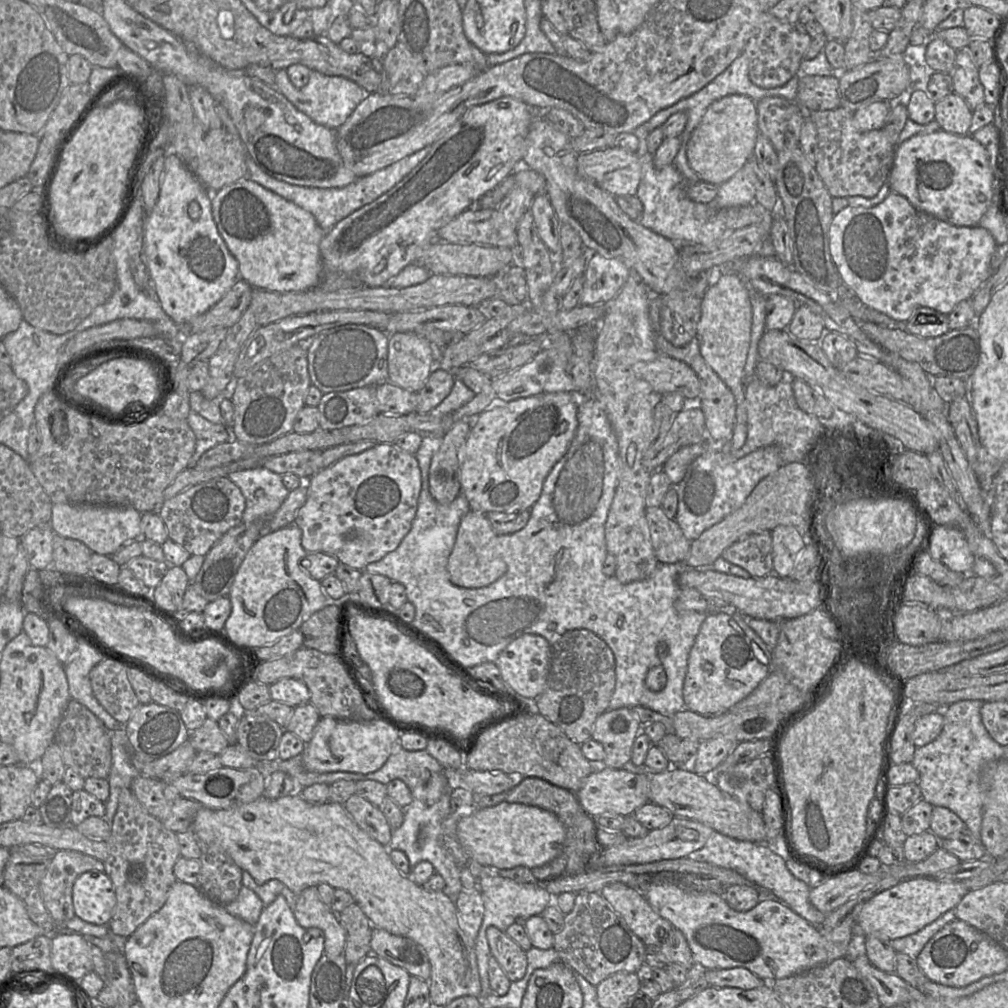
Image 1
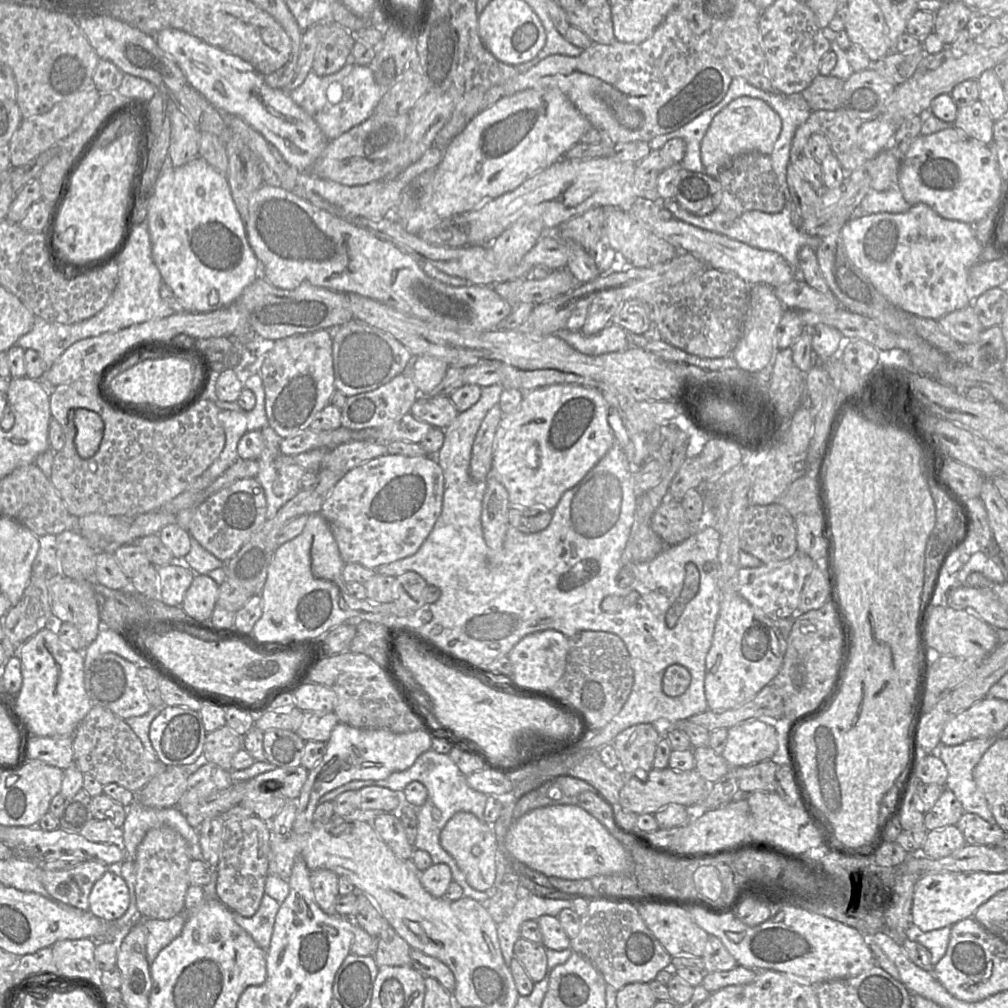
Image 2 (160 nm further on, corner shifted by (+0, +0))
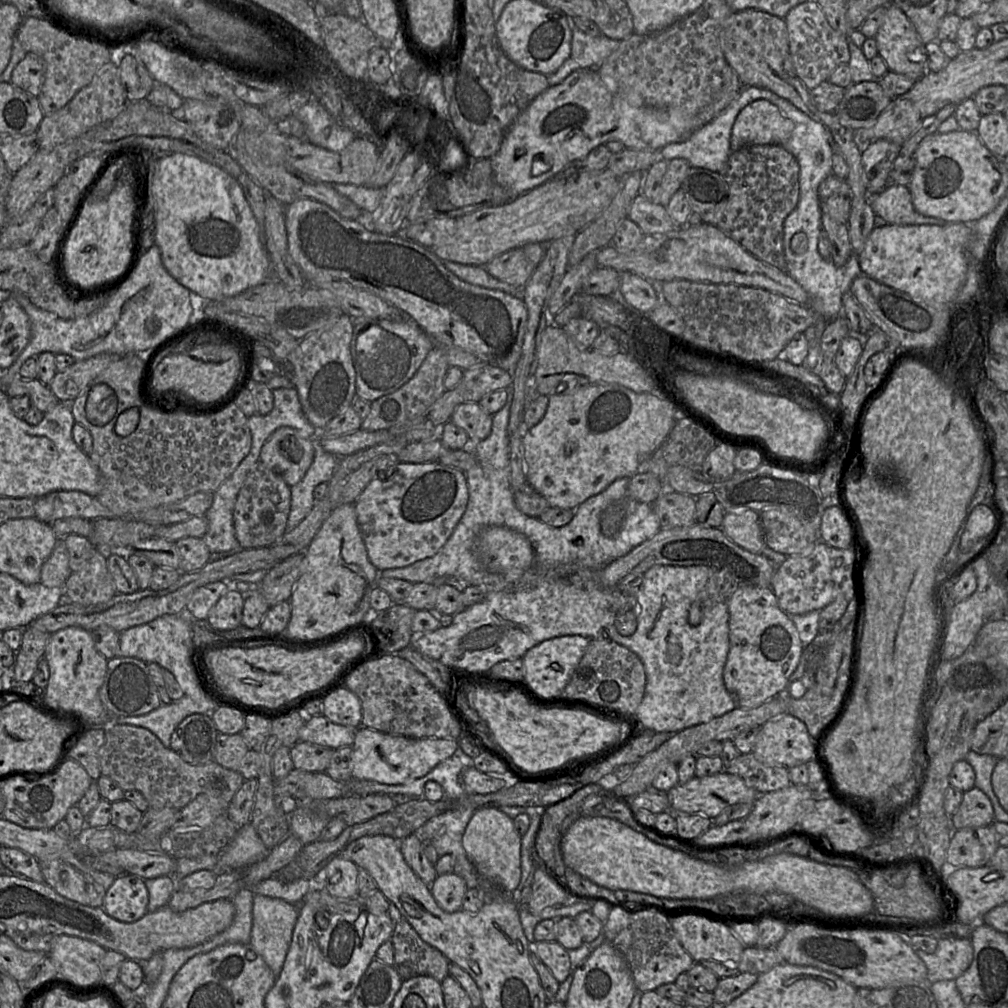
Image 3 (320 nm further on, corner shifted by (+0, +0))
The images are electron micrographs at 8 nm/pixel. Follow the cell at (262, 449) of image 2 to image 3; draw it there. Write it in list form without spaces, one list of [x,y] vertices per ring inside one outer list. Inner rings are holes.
[[[283,426],[275,430],[264,443],[259,462],[292,487],[303,479],[314,454],[314,438],[306,438],[296,429]]]

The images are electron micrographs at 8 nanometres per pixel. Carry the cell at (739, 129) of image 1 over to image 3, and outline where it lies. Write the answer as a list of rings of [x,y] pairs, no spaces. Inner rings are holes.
[[[759,99],[746,105],[737,115],[731,131],[730,148],[737,151],[747,145],[782,145],[791,135],[793,122],[767,100]]]

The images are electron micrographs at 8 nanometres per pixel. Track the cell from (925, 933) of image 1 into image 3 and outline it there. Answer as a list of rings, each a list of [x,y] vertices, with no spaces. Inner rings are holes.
[[[940,938],[934,954],[917,951],[927,968],[929,984],[942,980],[956,980],[971,965],[973,947],[967,938]]]

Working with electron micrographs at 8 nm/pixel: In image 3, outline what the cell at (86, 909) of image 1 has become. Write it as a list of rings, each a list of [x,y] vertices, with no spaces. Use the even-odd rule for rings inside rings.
[[[132,874],[115,877],[107,890],[102,909],[110,917],[125,923],[142,918],[148,911],[148,890],[144,879]]]

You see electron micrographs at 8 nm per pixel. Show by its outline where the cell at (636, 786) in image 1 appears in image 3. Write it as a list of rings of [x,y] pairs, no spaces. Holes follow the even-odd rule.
[[[725,771],[705,777],[694,776],[685,783],[679,783],[667,791],[667,794],[670,801],[670,808],[667,811],[703,814],[710,819],[714,819],[729,806],[754,803],[760,795],[756,790],[747,786],[741,777]]]

